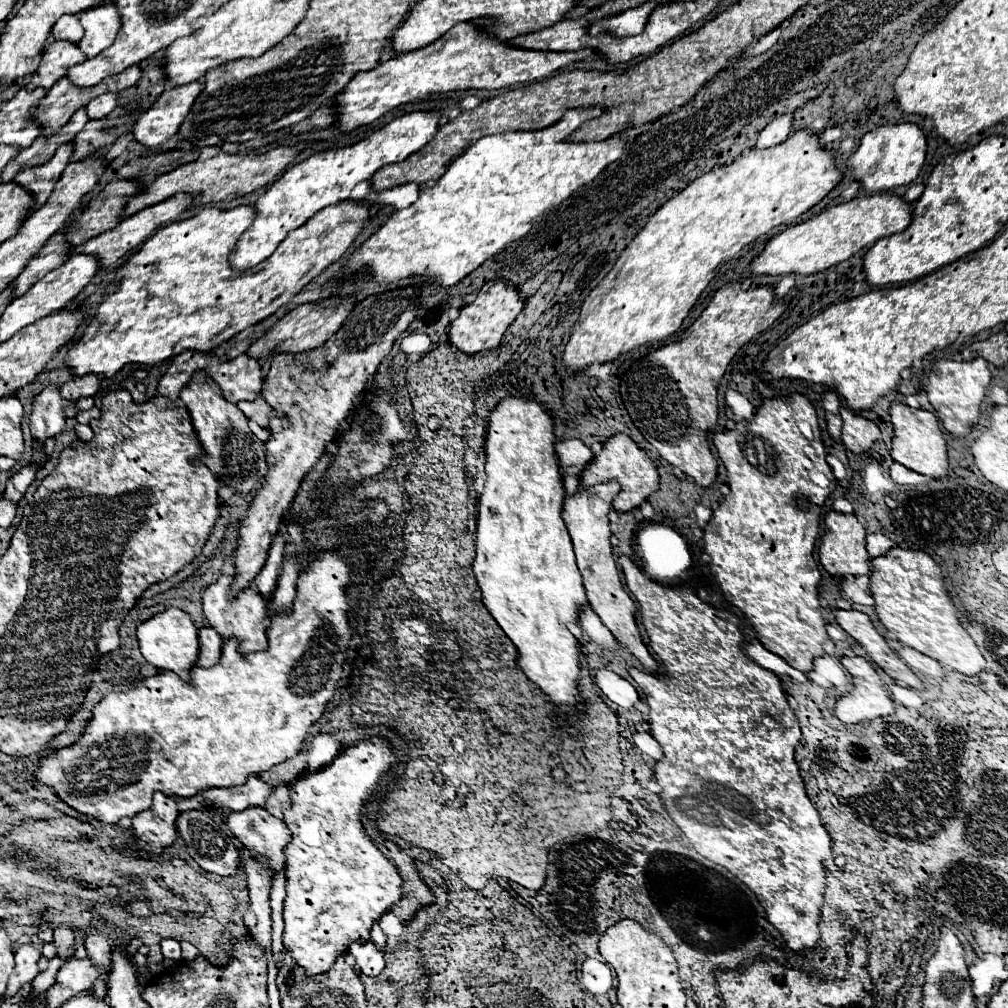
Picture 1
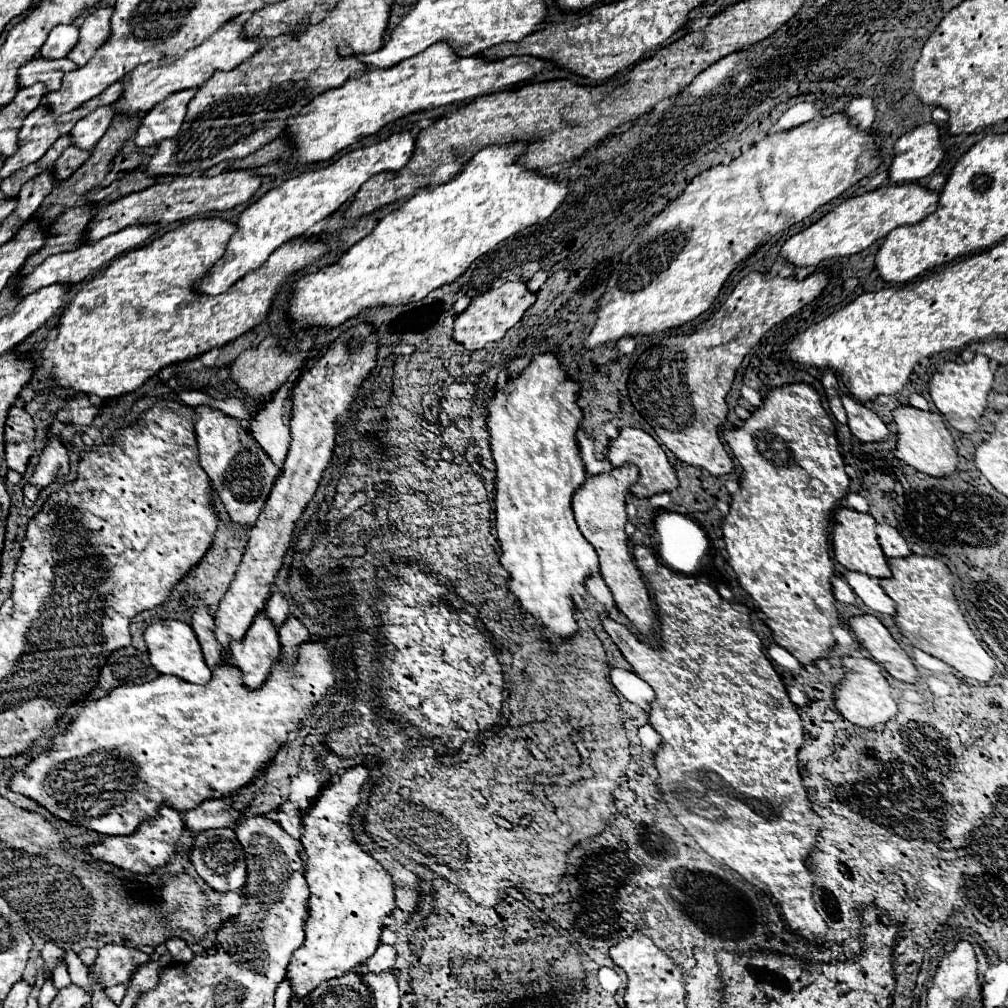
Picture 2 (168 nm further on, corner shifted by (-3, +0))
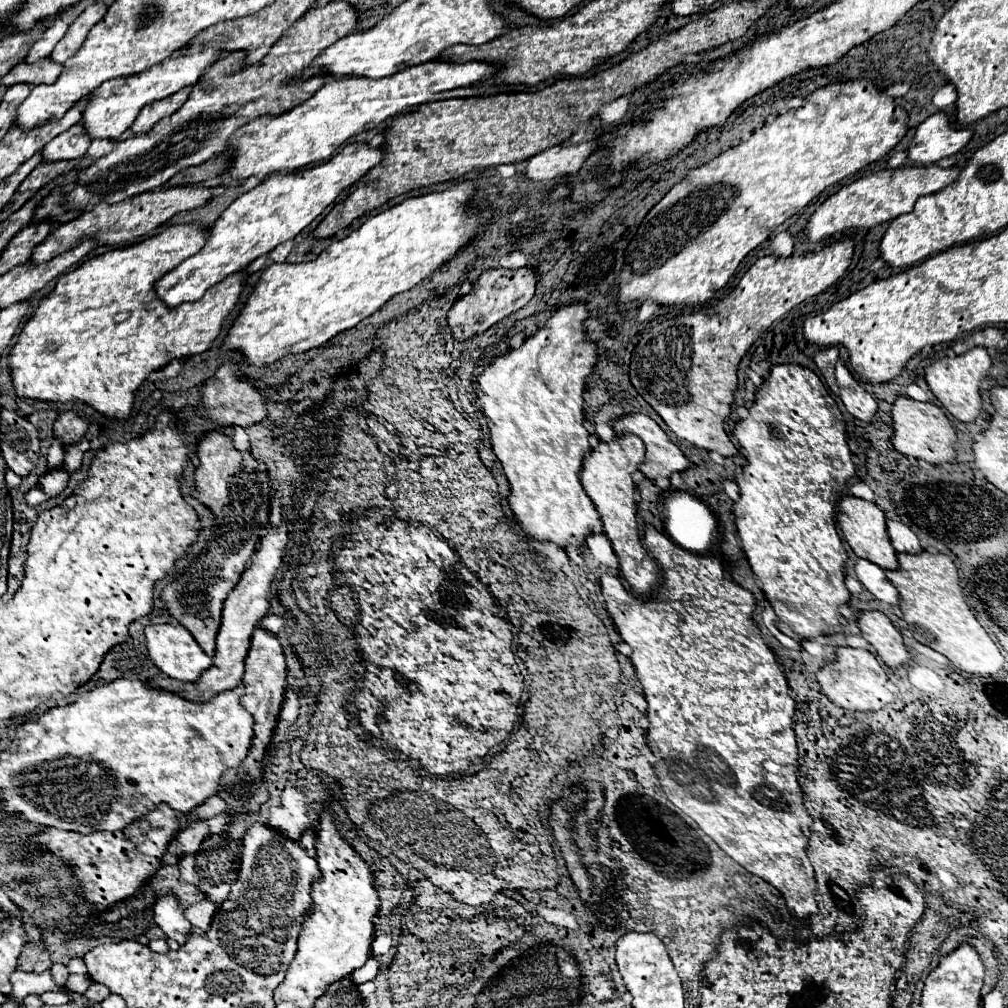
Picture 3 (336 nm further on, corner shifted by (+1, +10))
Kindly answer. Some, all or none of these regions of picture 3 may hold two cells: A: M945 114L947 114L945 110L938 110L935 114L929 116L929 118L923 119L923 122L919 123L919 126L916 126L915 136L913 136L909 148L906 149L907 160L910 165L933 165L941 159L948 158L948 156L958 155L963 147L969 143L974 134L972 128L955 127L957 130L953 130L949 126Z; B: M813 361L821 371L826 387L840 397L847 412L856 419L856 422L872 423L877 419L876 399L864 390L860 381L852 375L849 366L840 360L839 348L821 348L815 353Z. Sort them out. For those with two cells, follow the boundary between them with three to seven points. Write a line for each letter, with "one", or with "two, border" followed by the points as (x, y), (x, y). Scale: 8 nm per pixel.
A: one
B: two, border (839, 360), (834, 365), (834, 375), (839, 389), (838, 394)

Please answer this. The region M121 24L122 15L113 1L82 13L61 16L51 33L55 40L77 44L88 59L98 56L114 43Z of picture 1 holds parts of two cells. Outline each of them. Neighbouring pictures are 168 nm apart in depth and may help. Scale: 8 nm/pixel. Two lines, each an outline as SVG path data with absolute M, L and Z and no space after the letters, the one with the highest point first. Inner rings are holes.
M114 1L111 3L101 3L101 5L91 8L89 10L83 10L80 15L80 22L82 28L84 28L84 37L77 43L78 48L85 54L86 58L94 58L98 56L100 52L106 50L114 43L114 39L118 35L118 31L122 24L122 15L120 14L118 7L115 5Z
M66 14L57 19L52 27L52 36L55 40L64 40L77 44L84 37L84 28L80 22L80 15Z

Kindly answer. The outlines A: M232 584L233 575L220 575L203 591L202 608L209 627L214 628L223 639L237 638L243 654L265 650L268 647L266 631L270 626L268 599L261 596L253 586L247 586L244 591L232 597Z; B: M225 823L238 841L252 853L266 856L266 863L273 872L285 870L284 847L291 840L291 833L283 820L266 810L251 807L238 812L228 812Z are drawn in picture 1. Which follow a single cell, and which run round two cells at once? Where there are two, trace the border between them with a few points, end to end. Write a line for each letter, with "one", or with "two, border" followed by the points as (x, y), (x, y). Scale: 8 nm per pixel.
A: one
B: one

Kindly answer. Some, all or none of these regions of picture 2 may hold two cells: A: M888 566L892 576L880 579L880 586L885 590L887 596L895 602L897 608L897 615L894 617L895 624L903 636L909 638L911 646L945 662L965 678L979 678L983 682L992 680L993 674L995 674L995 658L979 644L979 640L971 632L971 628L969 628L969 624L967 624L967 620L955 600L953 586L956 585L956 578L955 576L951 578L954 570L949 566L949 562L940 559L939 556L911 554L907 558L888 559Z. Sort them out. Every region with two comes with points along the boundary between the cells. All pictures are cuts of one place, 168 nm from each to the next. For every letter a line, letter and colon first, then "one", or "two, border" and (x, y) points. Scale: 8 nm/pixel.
A: one

